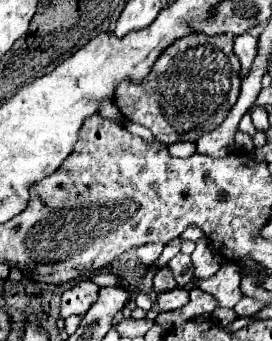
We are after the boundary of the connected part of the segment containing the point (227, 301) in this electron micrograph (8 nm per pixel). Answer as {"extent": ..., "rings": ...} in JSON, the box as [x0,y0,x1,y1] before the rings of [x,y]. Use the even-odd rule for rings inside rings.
{"extent":[192,262,242,309],"rings":[[[226,262],[226,266],[220,266],[220,270],[216,272],[214,278],[210,280],[200,280],[200,278],[192,278],[192,284],[196,284],[198,288],[210,288],[210,284],[216,284],[216,292],[210,292],[212,296],[218,296],[218,306],[233,309],[238,300],[242,298],[240,292],[240,266],[236,262]]]}

